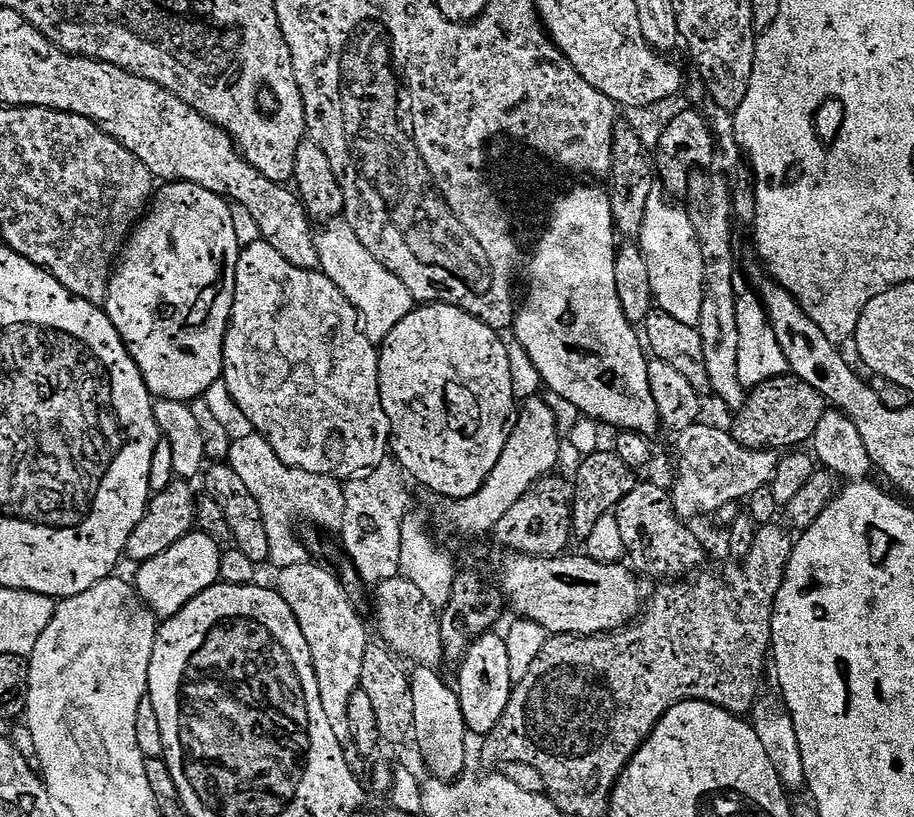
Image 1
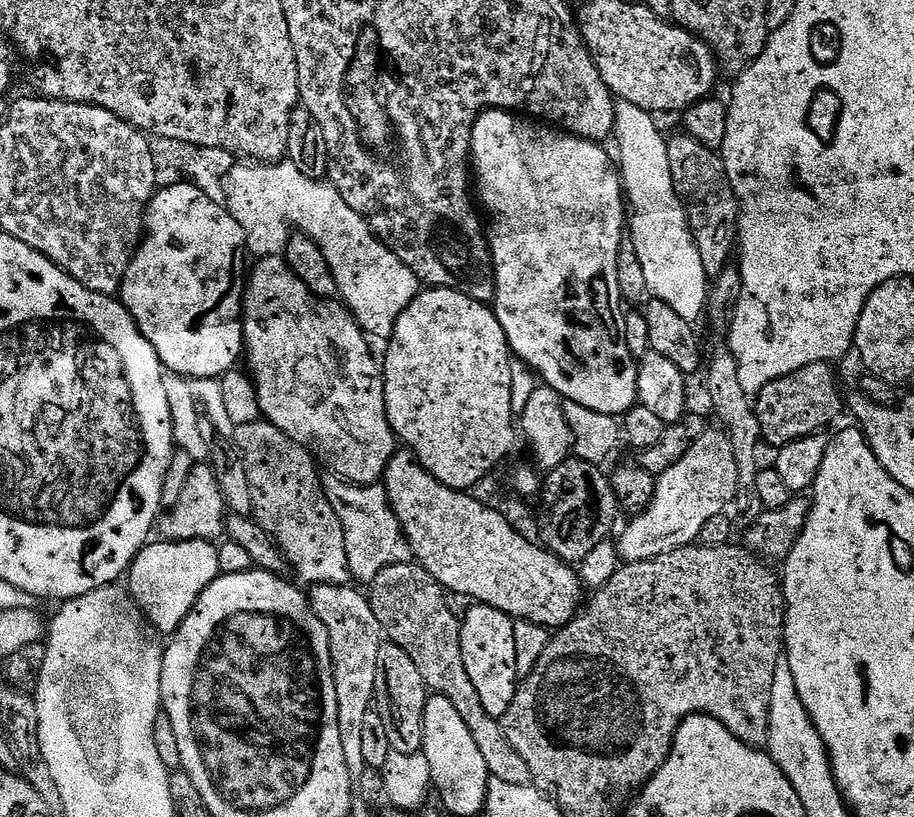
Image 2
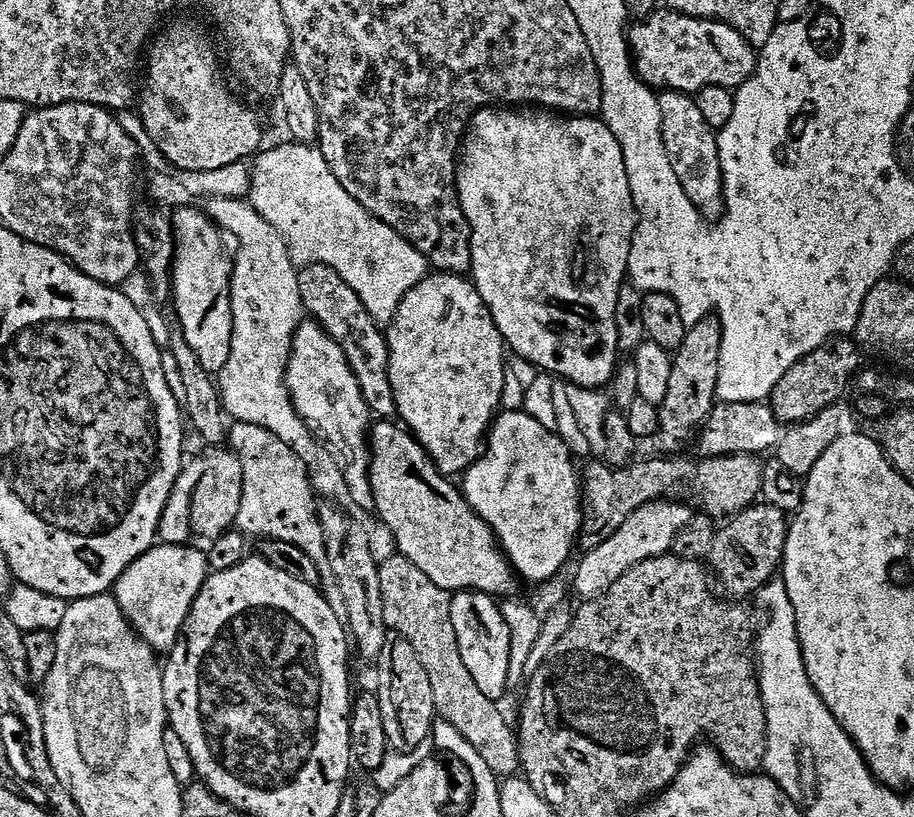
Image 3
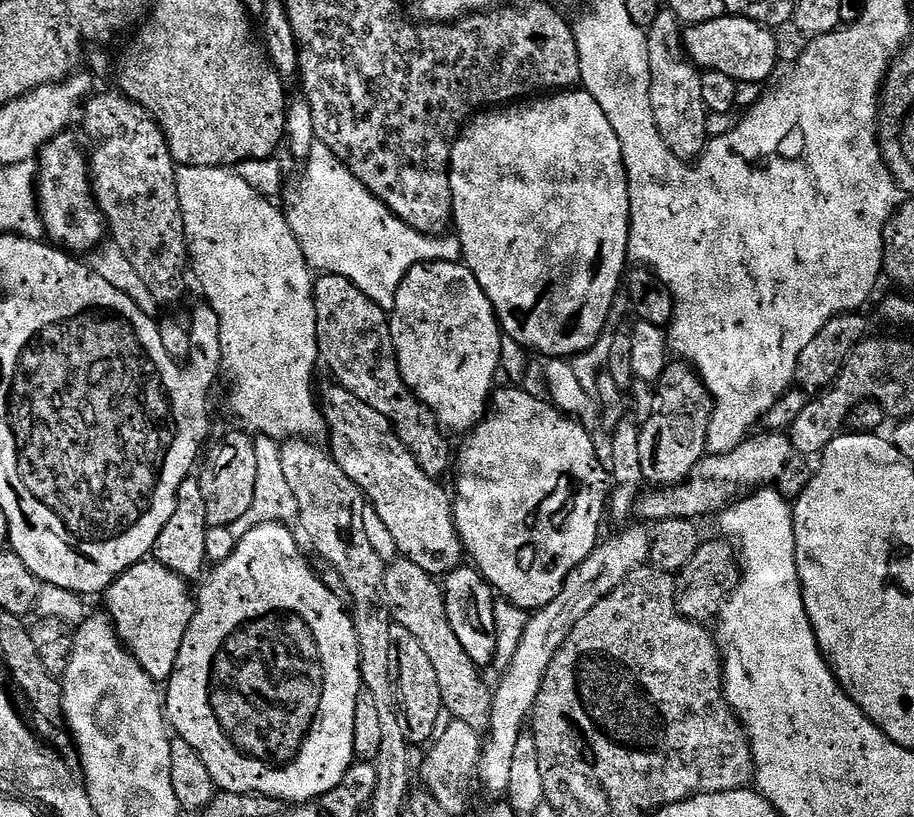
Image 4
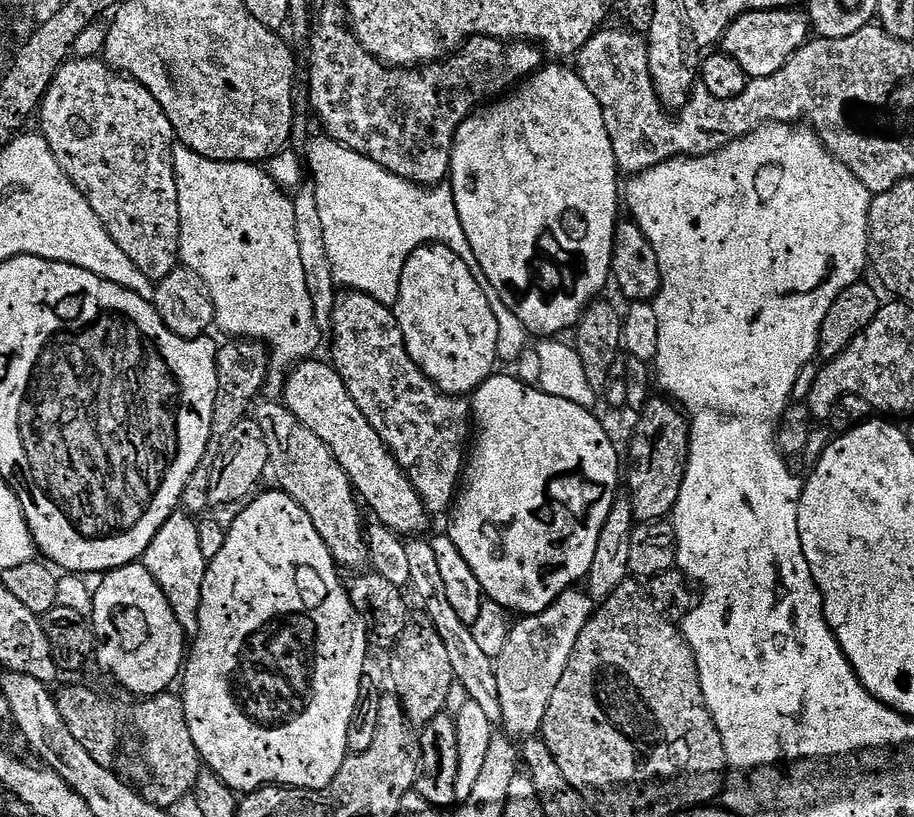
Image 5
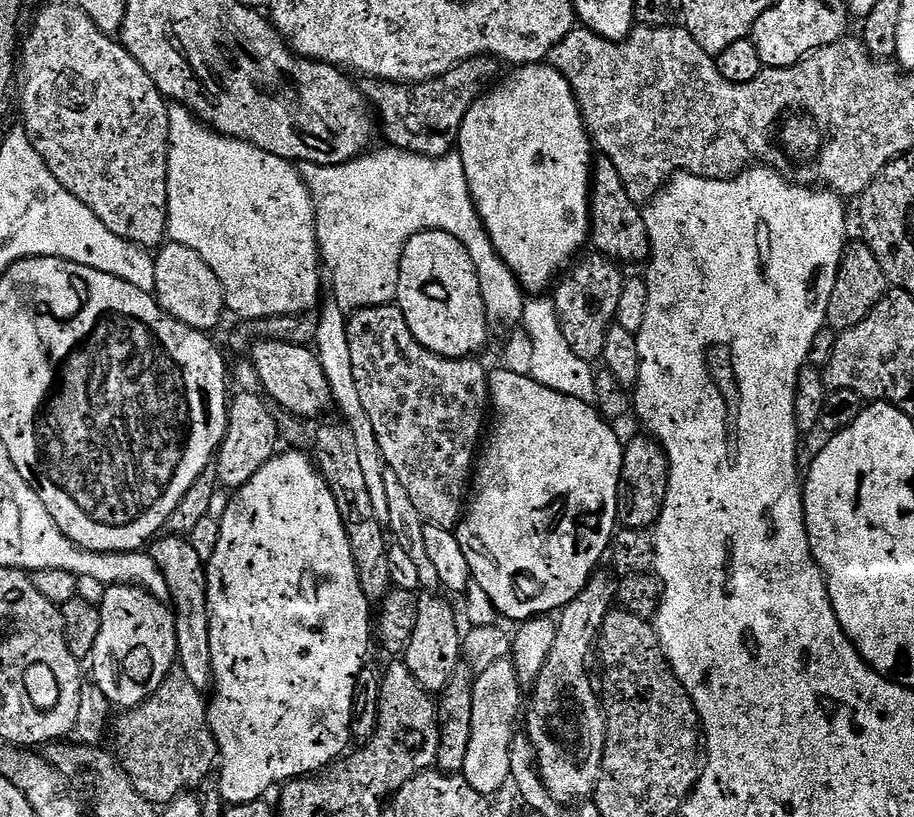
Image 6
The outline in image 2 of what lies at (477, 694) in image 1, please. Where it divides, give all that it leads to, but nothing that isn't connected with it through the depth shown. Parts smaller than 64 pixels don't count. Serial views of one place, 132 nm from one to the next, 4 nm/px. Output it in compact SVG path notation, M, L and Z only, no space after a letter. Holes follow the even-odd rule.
M473 603L471 607L462 616L460 626L462 662L466 666L466 674L470 674L470 682L474 684L478 699L482 702L482 710L491 716L503 718L514 702L518 687L518 654L514 651L516 621L502 610L485 604Z

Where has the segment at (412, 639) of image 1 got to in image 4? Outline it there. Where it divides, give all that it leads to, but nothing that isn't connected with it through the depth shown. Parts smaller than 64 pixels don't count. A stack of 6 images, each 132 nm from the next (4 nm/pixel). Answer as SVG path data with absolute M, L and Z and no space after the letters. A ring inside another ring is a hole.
M397 558L385 567L384 593L393 621L406 626L406 630L418 638L422 650L426 650L426 655L430 657L434 674L438 674L438 690L443 707L450 712L453 720L461 720L478 730L487 729L492 717L494 692L490 684L488 688L487 682L480 677L481 669L470 658L470 654L462 650L462 642L458 642L454 626L450 626L441 581L422 570L422 566L414 566L414 562Z

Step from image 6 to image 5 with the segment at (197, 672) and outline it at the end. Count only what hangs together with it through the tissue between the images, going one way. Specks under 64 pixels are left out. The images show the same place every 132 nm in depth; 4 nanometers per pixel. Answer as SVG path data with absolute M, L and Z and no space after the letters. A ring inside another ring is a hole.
M177 510L154 534L150 546L144 551L142 563L146 570L162 586L162 594L166 594L166 602L170 602L170 610L174 610L174 618L178 618L178 626L182 626L185 637L195 637L200 631L198 614L202 606L202 582L208 569L206 558L202 558L202 549L198 542L198 523L188 512Z

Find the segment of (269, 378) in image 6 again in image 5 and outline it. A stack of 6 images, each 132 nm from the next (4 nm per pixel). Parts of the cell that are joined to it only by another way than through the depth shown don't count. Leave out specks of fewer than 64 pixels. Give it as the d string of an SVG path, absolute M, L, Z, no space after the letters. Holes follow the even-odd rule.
M320 358L301 360L287 373L282 402L294 414L294 418L298 418L298 422L302 422L302 426L314 430L314 434L318 434L318 438L322 438L322 442L326 442L326 446L334 454L338 466L342 466L342 470L350 478L357 497L363 501L366 508L366 503L368 503L369 510L376 515L373 517L379 523L385 524L388 529L401 538L412 538L423 533L420 531L427 526L428 519L430 519L428 509L425 508L422 498L418 498L410 478L400 467L400 463L396 461L394 454L378 434L378 430L374 430L374 426L370 426L366 414L362 414L362 410L358 410L358 402L354 402L354 398L350 398L342 378L336 373L331 363L324 361L323 364Z

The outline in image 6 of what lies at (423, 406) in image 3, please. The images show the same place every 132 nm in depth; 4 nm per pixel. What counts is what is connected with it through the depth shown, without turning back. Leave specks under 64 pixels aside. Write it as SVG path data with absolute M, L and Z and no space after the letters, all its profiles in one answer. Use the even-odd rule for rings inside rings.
M419 232L406 242L402 262L398 270L398 294L395 303L406 318L406 326L410 326L410 334L426 350L450 360L462 360L477 355L476 351L488 340L490 329L489 313L484 311L484 299L480 293L478 274L474 270L474 262L470 254L466 254L466 246L445 232Z

